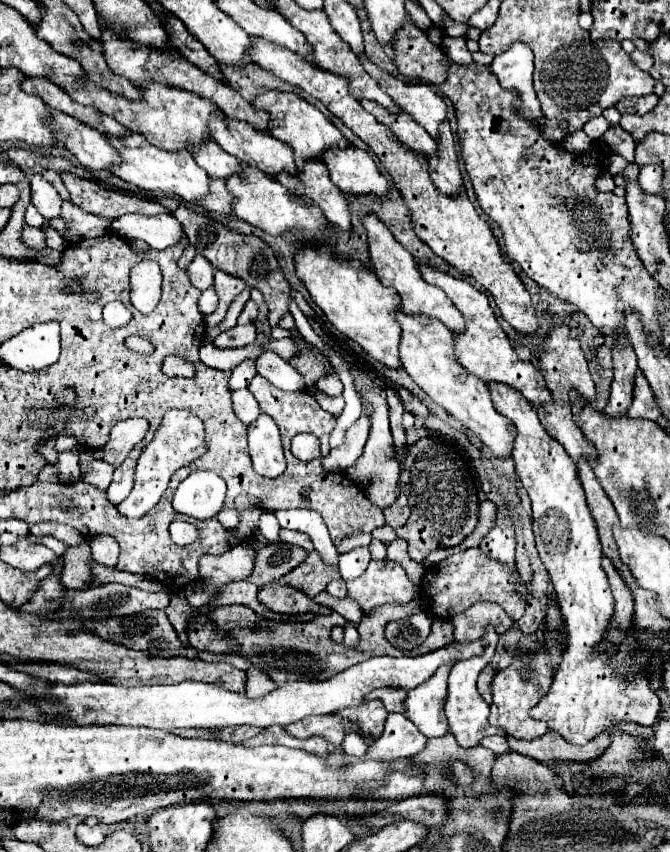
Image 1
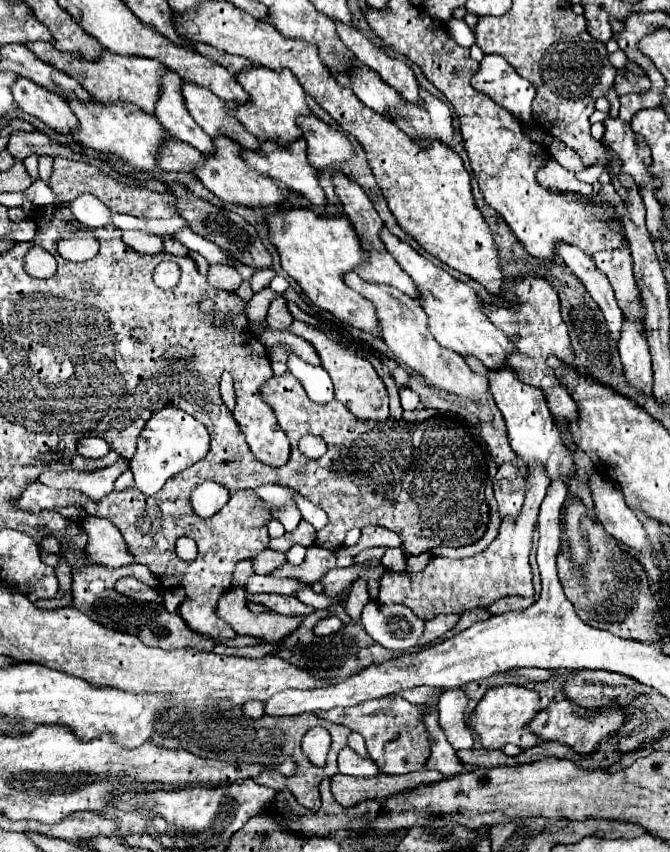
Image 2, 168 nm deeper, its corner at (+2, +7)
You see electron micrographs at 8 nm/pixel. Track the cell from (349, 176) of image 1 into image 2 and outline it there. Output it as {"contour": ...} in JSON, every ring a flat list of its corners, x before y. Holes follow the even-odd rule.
{"contour":[[315,115,297,117,297,125,307,141,307,157,315,169,325,169,331,163,353,157,353,147,343,133,323,123]]}

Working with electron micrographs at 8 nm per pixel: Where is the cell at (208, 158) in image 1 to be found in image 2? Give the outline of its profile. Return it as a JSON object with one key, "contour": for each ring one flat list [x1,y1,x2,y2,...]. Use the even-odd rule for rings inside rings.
{"contour":[[167,71,161,77,161,93,155,105,155,117,161,125,165,125,165,129,201,153,211,153,215,149,211,137,187,113,185,103,181,101,181,77,177,77,173,71]]}

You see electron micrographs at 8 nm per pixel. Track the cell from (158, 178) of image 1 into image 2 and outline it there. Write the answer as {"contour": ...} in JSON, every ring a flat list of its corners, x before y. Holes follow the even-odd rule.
{"contour":[[75,93,67,95,67,103,73,109,73,113,77,115,79,127,77,127,77,135,75,139,85,145,91,147,99,153,113,153,117,155,123,163,129,163,141,171,151,171,155,167,155,153,159,151,165,131,161,127,161,123,153,117,143,113,141,109,127,105,127,103,101,103,101,101,79,101]]}

